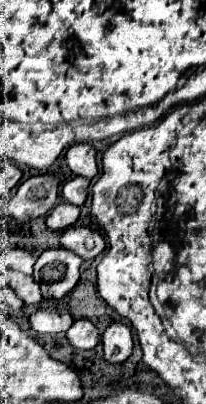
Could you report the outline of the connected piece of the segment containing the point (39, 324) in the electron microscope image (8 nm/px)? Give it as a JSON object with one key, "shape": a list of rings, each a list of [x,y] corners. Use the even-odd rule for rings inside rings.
{"shape":[[[37,308],[29,316],[29,324],[39,334],[59,334],[59,332],[69,330],[69,326],[73,324],[73,318],[69,312],[55,312],[55,310],[47,310],[47,308]]]}

